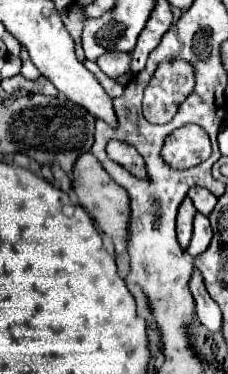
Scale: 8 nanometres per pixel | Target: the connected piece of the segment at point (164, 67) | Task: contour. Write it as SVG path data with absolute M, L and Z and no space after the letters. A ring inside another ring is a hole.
M174 60L158 64L150 84L144 90L142 110L150 124L166 124L174 118L178 106L194 90L194 68L188 62Z

